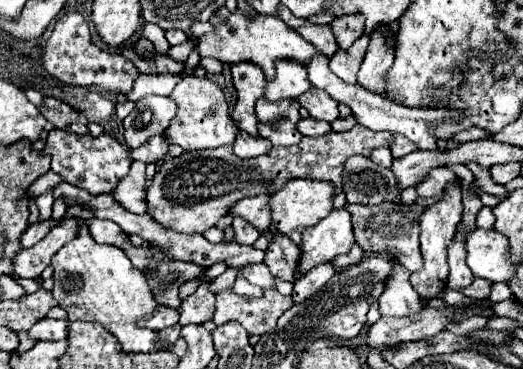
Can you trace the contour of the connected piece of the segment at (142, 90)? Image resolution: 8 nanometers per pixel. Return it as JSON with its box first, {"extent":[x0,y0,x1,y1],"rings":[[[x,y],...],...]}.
{"extent":[130,74,182,100],"rings":[[[142,74],[142,78],[138,78],[134,82],[130,100],[140,100],[148,94],[168,96],[174,90],[174,86],[178,84],[178,80],[182,80],[180,74]]]}

